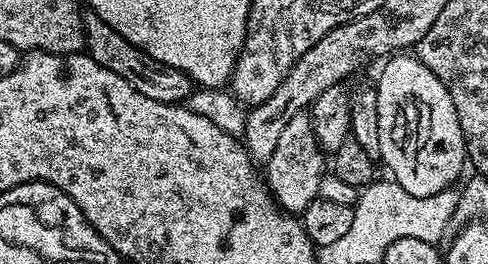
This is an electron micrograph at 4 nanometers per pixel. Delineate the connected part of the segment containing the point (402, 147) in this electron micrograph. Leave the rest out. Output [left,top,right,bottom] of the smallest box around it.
[374,53,468,197]

